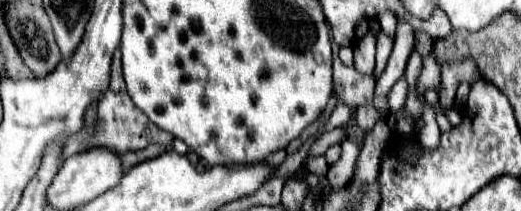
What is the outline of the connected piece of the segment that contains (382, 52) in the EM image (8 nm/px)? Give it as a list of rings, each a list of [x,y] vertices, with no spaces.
[[[379,33],[379,37],[377,37],[377,63],[375,63],[375,71],[373,71],[375,79],[383,73],[385,63],[391,55],[391,47],[393,47],[393,39],[387,37],[385,33]]]

